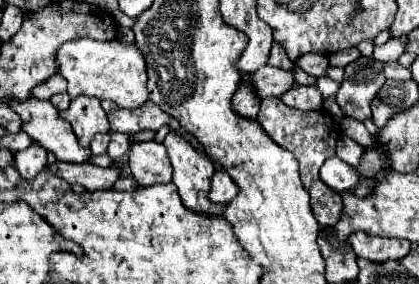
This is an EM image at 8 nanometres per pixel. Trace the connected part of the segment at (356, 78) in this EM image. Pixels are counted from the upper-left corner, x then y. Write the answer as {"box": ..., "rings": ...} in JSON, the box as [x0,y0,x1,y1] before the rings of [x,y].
{"box":[336,57,386,121],"rings":[[[360,57],[358,61],[344,67],[346,75],[336,101],[344,115],[364,121],[370,117],[370,103],[378,89],[386,83],[384,63],[370,57]]]}

